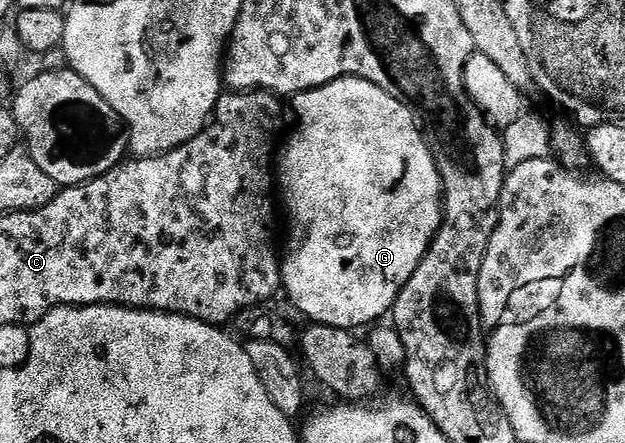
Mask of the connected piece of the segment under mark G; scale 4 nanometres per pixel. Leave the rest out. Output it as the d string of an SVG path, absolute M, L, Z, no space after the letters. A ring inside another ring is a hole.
M343 76L340 80L334 80L329 82L325 86L320 88L314 88L308 92L299 92L293 98L293 104L295 104L295 129L291 132L291 137L287 140L287 145L282 148L277 156L277 192L281 197L283 195L283 204L281 200L281 208L287 211L287 220L291 223L291 233L287 236L287 256L282 257L281 267L283 269L283 283L281 285L282 291L287 292L289 299L295 303L295 308L303 316L308 316L308 321L314 322L316 324L324 324L325 326L333 326L334 328L346 328L348 330L359 330L362 324L374 325L376 322L374 320L379 320L383 315L390 313L395 307L397 298L401 294L401 290L405 286L405 282L409 282L409 278L413 278L413 270L417 270L417 266L421 262L421 258L425 258L425 254L429 250L429 246L433 242L433 238L439 233L439 227L443 225L443 183L441 182L441 174L437 170L437 162L433 158L431 153L431 147L427 145L427 140L423 136L423 129L417 123L417 117L408 108L406 104L403 104L397 98L393 98L393 94L385 94L385 90L381 90L381 86L377 86L373 82L361 79L360 76Z

